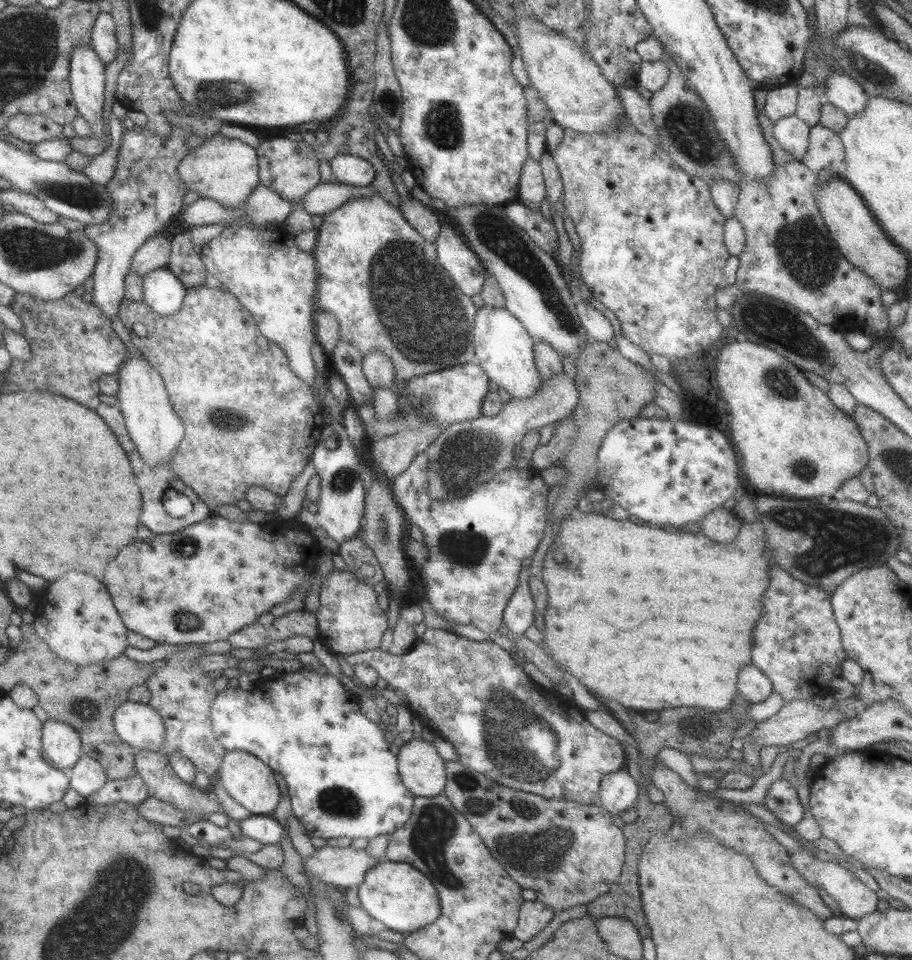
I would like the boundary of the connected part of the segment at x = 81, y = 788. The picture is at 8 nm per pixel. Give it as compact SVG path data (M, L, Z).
M84 754L76 760L76 764L67 773L69 788L83 798L99 791L106 782L105 774L97 760Z

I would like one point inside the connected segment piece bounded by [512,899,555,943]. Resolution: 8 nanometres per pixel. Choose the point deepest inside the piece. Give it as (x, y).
(533, 916)

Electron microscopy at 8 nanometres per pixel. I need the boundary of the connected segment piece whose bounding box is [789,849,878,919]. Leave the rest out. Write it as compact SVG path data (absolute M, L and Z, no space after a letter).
M807 850L795 851L792 854L789 854L789 861L791 865L795 868L795 871L802 877L804 880L813 888L816 888L815 885L824 889L825 892L839 906L841 910L841 916L860 919L866 914L877 911L877 896L876 892L869 890L867 886L864 886L851 872L848 872L845 867L839 865L839 863L833 863L829 861L823 861L811 856Z

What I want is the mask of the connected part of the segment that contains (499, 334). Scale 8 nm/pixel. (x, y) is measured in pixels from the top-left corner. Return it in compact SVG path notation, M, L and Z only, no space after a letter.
M482 305L478 308L474 316L473 326L473 348L478 365L487 375L488 380L494 382L499 390L505 390L509 397L513 399L529 399L537 393L537 388L542 385L539 371L533 363L533 339L524 330L524 327L514 318L514 316L503 308L495 308Z

